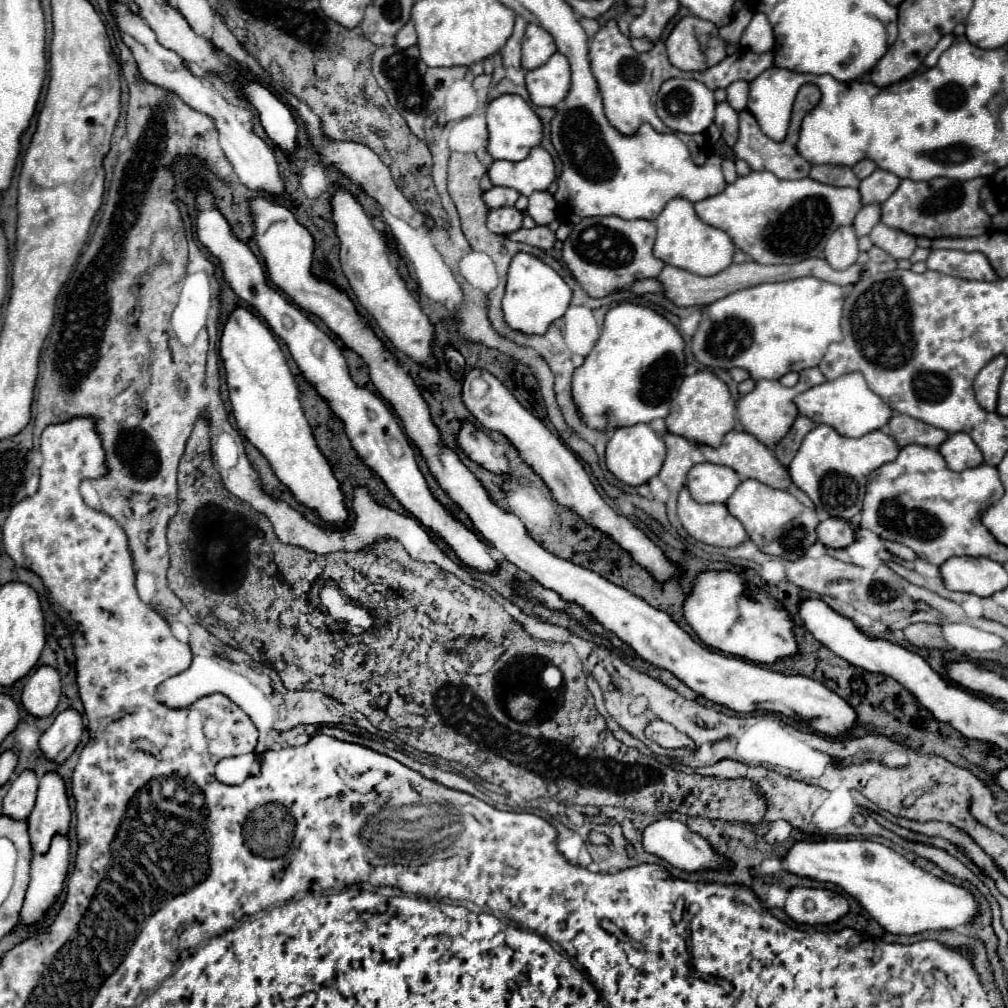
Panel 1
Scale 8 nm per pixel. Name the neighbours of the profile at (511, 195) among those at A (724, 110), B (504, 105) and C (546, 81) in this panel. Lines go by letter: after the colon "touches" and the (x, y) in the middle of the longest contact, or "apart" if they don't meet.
A: apart
B: apart
C: apart

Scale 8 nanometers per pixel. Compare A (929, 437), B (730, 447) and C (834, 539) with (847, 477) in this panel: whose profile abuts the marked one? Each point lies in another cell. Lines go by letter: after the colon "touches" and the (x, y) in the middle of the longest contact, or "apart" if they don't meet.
A: touches (892, 438)
B: touches (789, 477)
C: touches (841, 518)

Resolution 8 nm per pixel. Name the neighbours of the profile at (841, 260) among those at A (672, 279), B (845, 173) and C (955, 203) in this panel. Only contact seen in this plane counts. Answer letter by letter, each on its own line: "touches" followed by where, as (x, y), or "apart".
A: touches (836, 268)
B: apart
C: apart

